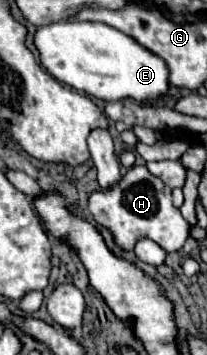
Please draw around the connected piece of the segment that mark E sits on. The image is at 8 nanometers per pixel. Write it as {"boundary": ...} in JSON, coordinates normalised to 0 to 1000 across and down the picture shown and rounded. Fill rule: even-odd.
{"boundary":[[[285,59],[285,65],[246,65],[217,70],[198,82],[179,82],[159,121],[198,155],[198,183],[295,234],[401,256],[420,268],[449,268],[469,279],[498,285],[565,285],[565,279],[652,279],[671,290],[700,285],[749,285],[768,268],[807,262],[816,234],[816,200],[787,166],[768,166],[758,155],[720,149],[710,138],[691,138],[662,115],[643,115],[633,104],[594,99],[585,87],[507,70],[507,65],[420,65],[420,59]]]}

